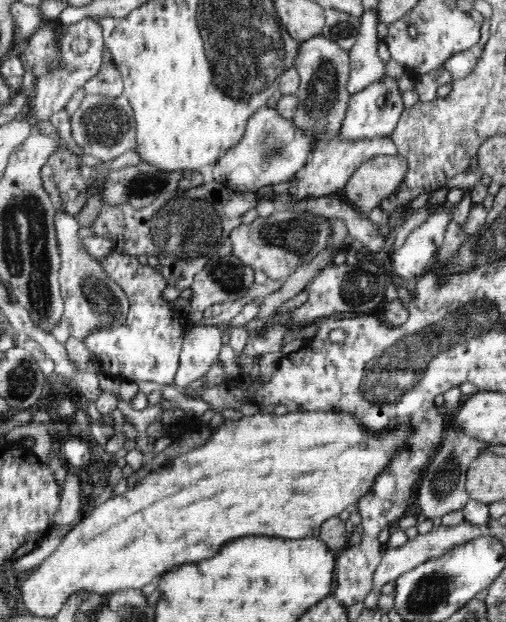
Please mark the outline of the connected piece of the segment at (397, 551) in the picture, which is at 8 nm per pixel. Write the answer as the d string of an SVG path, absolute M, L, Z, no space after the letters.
M464 520L462 523L448 528L447 526L434 527L428 534L418 534L415 538L409 539L403 546L396 548L385 547L381 562L375 569L372 585L373 590L381 591L381 587L387 582L396 580L405 572L417 568L417 565L423 564L427 560L433 560L433 558L439 558L446 552L449 552L451 548L459 546L459 544L465 544L465 542L471 542L475 538L485 537L488 535L486 526L476 526L476 524L470 523Z

